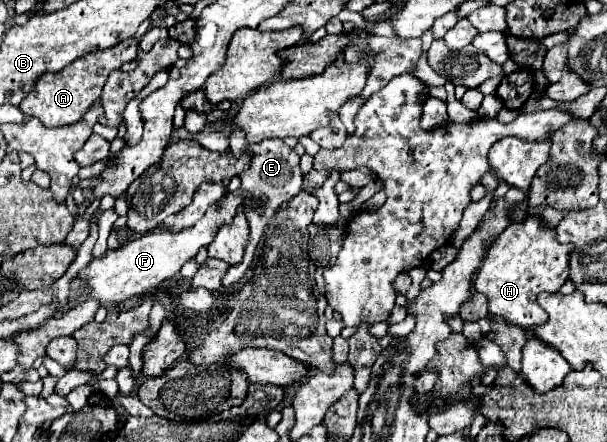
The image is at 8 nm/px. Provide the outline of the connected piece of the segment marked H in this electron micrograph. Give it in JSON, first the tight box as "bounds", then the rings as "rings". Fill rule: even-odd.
{"bounds":[474,217,572,331],"rings":[[[528,217],[524,223],[510,223],[498,239],[490,245],[488,255],[474,279],[474,289],[488,299],[490,315],[502,317],[506,323],[524,331],[534,329],[548,321],[548,313],[538,309],[536,293],[556,293],[568,279],[568,255],[572,247],[556,243],[554,231],[544,229],[536,217]]]}

